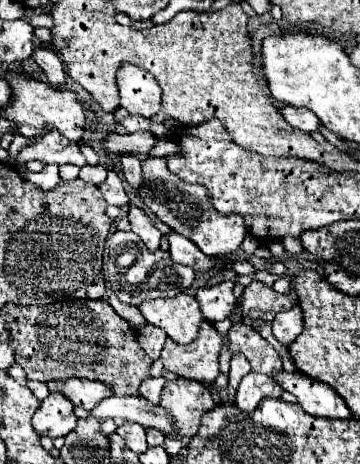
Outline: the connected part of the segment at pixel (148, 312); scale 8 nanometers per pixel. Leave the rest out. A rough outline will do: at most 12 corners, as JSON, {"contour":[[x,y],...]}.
{"contour":[[188,294],[138,306],[148,324],[178,344],[200,328],[198,300]]}

